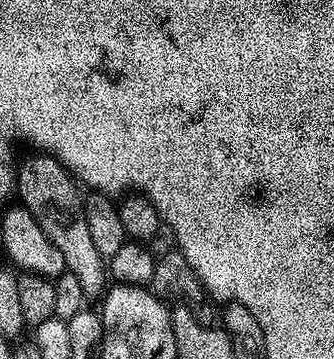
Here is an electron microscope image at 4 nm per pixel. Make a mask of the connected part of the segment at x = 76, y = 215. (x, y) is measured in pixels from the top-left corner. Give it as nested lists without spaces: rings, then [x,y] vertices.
[[[30,152],[26,159],[16,166],[16,198],[17,201],[44,228],[44,236],[64,252],[67,271],[75,274],[80,280],[88,296],[101,295],[108,282],[108,266],[102,254],[96,252],[96,243],[88,229],[88,220],[84,220],[84,194],[79,183],[75,181],[69,170],[45,152]]]

